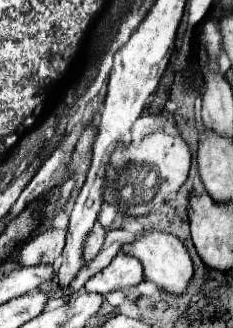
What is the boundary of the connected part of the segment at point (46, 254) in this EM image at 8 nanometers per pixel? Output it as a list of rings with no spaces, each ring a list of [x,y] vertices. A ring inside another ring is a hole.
[[[49,229],[31,237],[19,251],[17,261],[21,265],[39,265],[39,263],[55,263],[65,247],[65,229]]]

